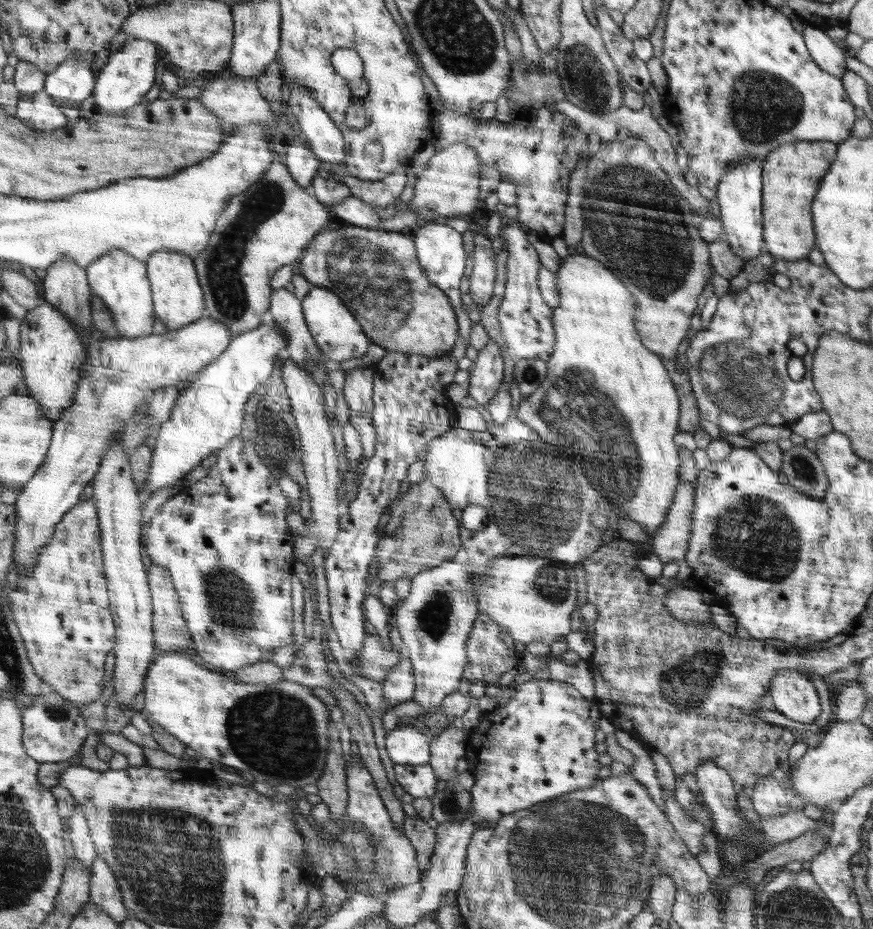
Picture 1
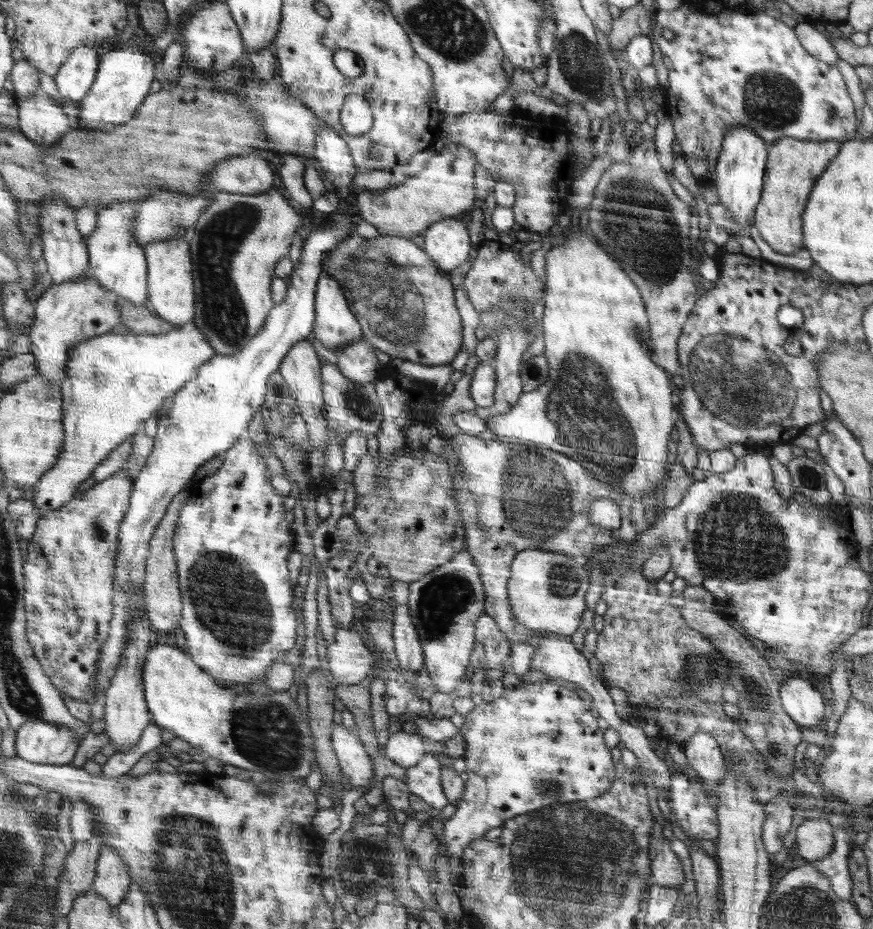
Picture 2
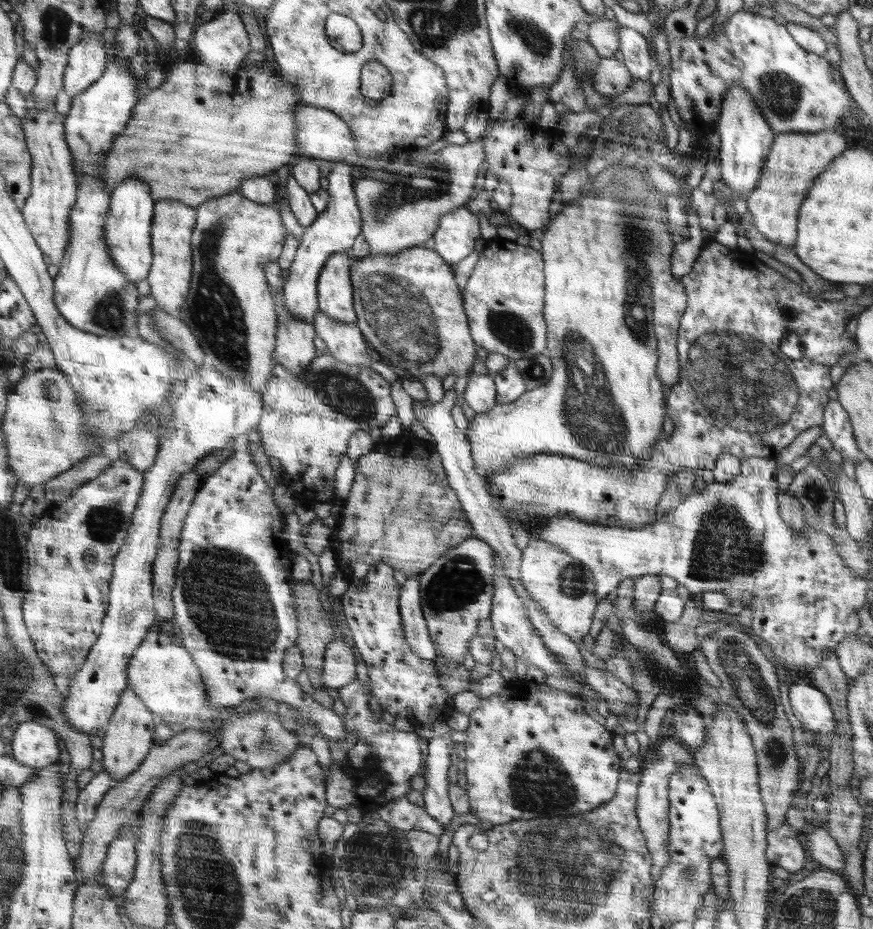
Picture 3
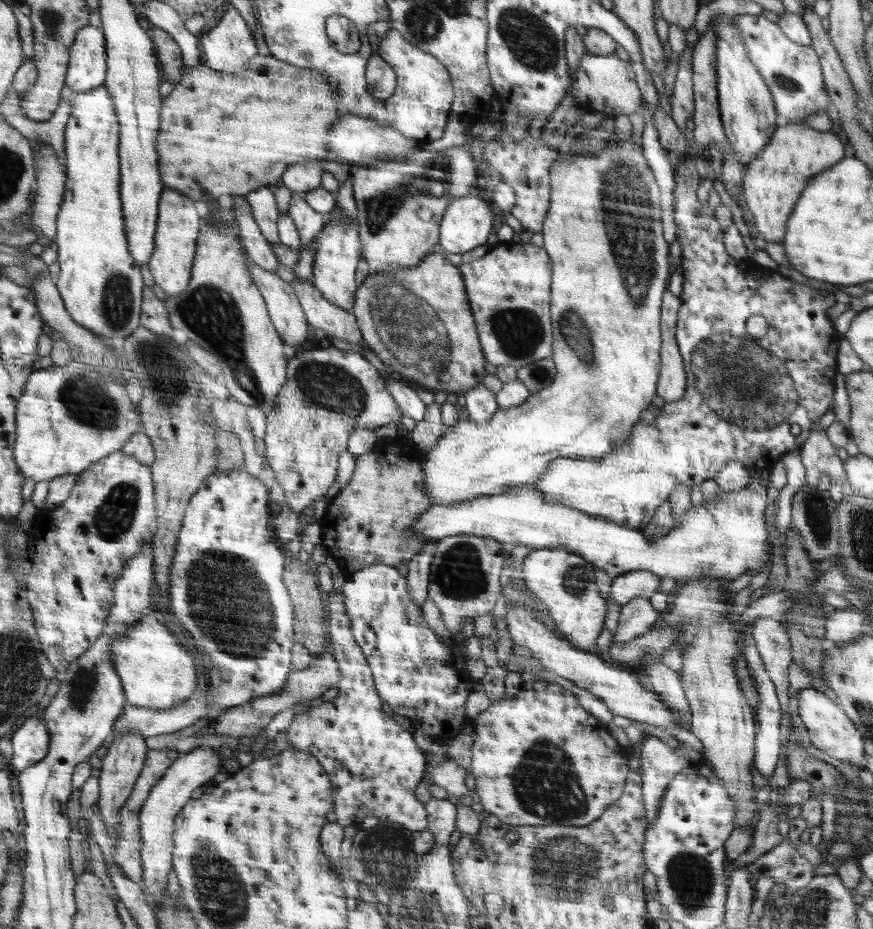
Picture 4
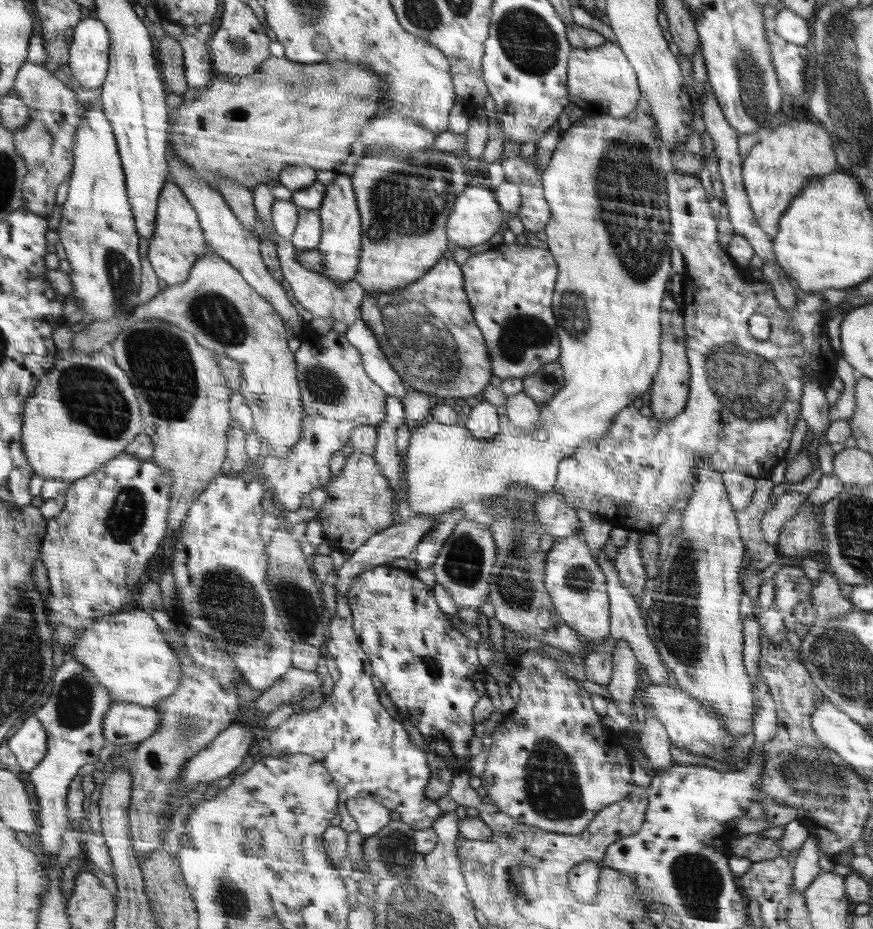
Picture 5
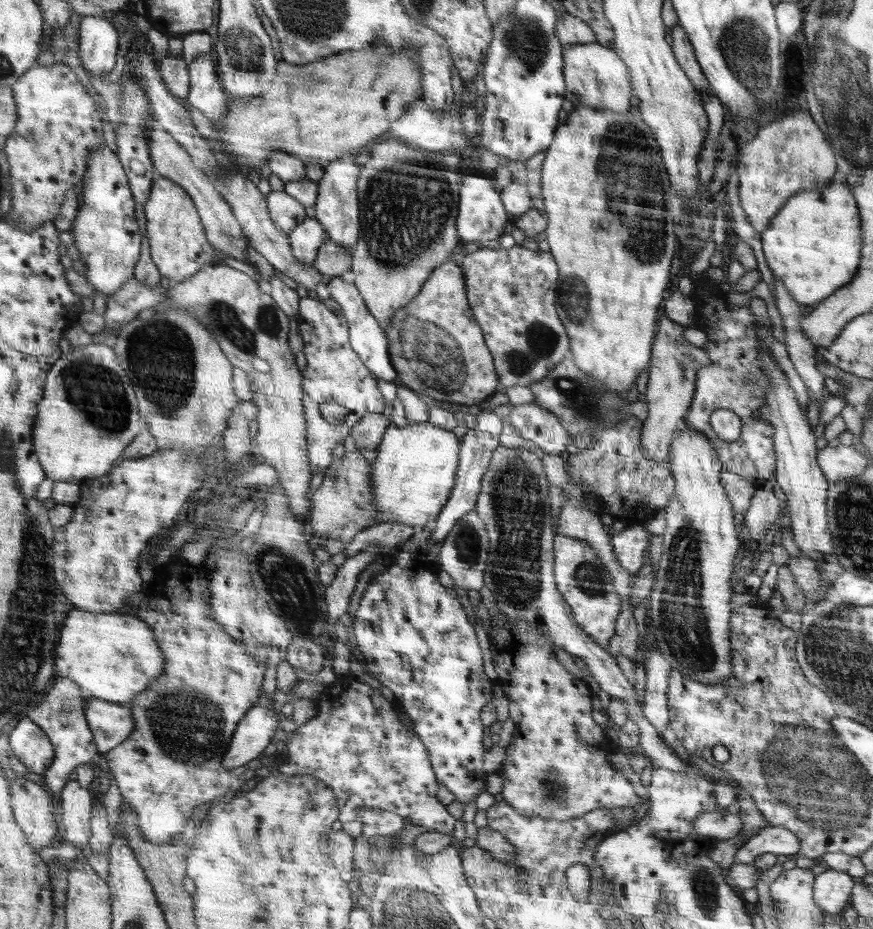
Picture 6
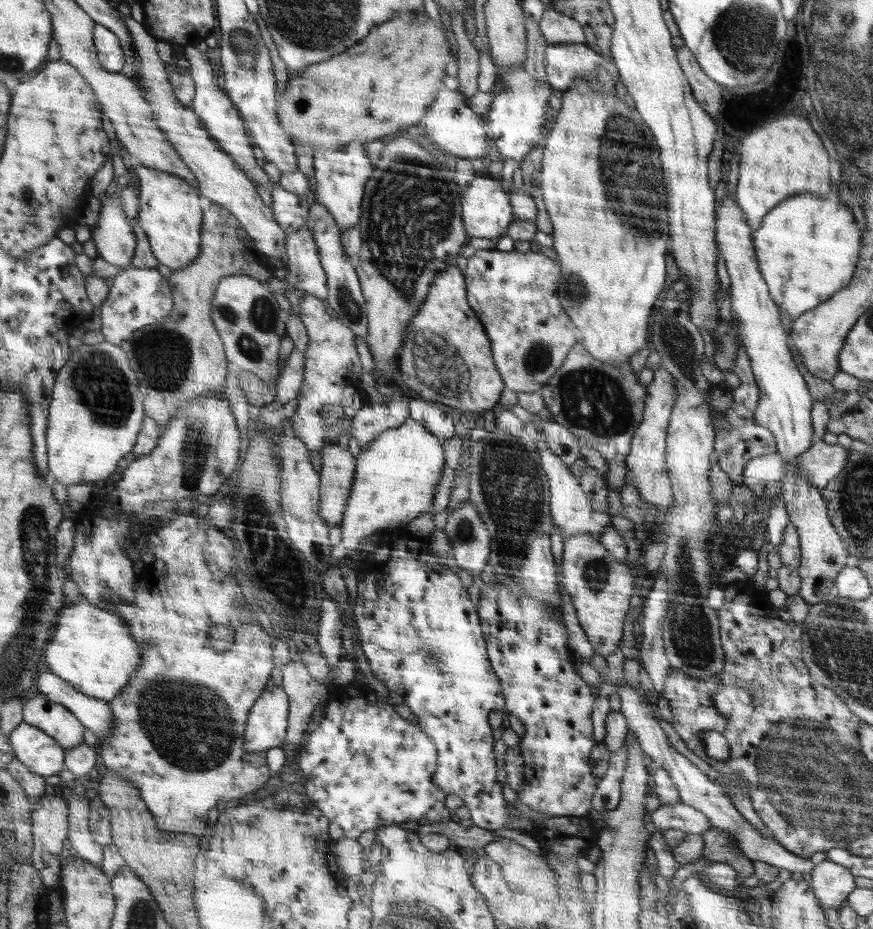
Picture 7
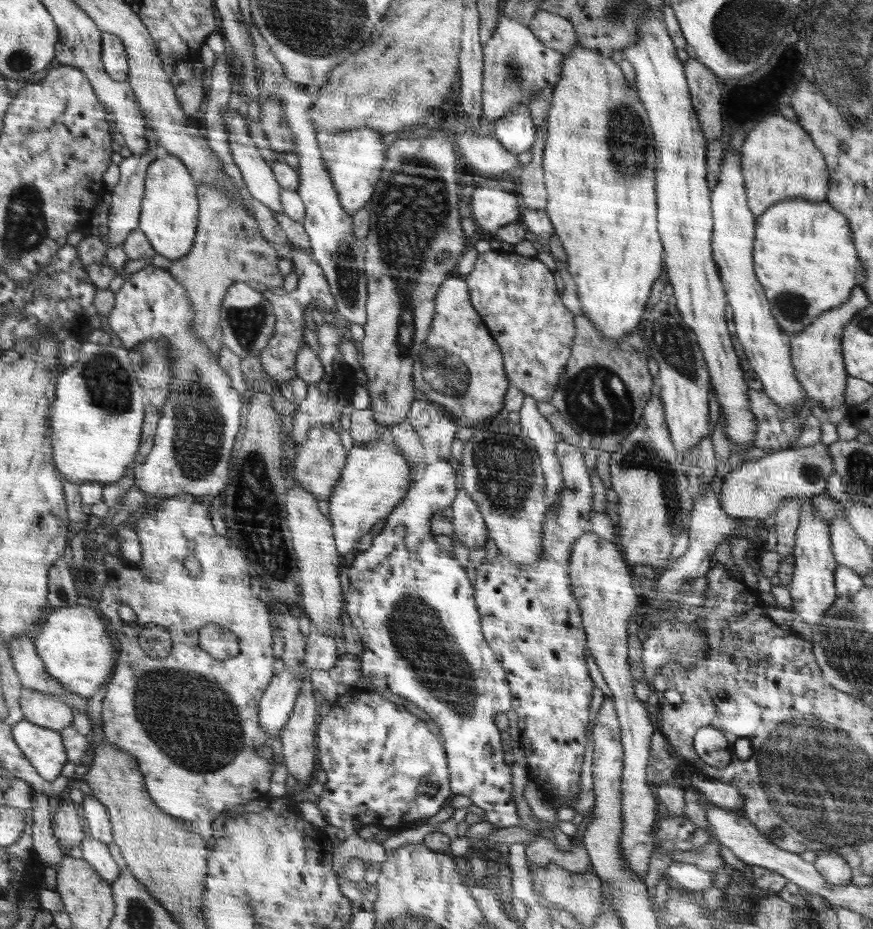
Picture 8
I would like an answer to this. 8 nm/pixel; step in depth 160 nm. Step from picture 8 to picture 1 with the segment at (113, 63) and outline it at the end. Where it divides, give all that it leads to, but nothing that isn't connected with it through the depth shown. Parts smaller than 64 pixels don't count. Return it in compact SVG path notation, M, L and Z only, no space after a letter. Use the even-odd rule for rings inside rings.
M81 60L63 62L54 72L47 74L43 90L62 104L77 107L95 90L96 77L90 65Z

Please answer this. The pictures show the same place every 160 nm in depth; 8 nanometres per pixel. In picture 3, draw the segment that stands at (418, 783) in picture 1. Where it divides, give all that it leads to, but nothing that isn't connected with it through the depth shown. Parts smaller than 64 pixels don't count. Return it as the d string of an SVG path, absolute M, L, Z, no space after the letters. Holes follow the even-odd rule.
M439 736L428 741L426 774L423 776L427 784L422 790L425 800L423 809L432 815L432 818L438 819L445 829L455 814L448 790L452 742L449 736Z

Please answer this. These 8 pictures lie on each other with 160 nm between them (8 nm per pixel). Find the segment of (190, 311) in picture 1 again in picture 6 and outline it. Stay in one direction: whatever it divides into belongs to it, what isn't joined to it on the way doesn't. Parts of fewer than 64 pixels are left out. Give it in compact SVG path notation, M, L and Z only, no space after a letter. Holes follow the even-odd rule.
M158 176L155 180L150 197L143 206L151 257L161 275L171 279L172 283L174 280L182 281L199 272L204 265L222 261L229 267L246 273L256 282L263 280L258 270L247 262L226 255L217 256L209 240L206 240L206 230L191 196L172 182L172 179Z

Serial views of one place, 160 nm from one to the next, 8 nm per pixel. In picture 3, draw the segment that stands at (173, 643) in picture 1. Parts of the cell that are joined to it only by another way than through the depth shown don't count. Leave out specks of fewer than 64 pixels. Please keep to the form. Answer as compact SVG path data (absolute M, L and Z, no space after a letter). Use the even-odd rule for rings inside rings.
M196 466L192 470L184 473L179 481L176 481L174 494L167 504L166 512L163 514L162 528L159 530L159 550L154 562L154 607L157 616L157 623L163 620L172 620L174 611L174 588L175 578L178 576L179 545L183 533L184 522L191 506L194 504L195 494L202 485L200 474L196 471Z

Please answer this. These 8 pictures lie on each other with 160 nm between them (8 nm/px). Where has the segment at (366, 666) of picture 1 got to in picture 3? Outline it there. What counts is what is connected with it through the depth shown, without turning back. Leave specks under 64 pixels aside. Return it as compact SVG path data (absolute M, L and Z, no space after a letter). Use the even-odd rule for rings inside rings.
M334 628L334 632L335 639L325 650L324 672L322 672L321 681L328 689L342 689L350 681L356 680L356 658L354 658L352 646L348 646L342 640L340 631Z

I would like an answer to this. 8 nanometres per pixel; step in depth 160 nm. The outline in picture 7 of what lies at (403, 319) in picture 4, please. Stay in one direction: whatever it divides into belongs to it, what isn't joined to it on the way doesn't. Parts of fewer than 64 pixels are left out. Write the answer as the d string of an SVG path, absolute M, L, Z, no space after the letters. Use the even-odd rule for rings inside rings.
M449 266L438 274L436 286L431 285L427 300L405 332L398 370L406 387L417 397L460 411L481 413L498 403L506 384L502 384L503 377L494 366L487 331L468 302L464 275L458 266Z

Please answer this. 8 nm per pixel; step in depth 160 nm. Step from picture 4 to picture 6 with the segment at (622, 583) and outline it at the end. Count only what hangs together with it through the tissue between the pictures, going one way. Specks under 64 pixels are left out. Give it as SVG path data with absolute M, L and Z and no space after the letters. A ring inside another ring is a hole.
M638 525L625 529L611 539L617 561L633 577L643 567L643 554L652 538L648 530Z

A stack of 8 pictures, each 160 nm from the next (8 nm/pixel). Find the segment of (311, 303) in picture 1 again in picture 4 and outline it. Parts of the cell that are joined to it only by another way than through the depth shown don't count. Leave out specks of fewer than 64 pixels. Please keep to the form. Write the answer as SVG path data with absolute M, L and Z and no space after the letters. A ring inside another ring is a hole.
M335 207L329 212L329 219L317 236L315 248L314 276L311 282L323 294L328 302L333 302L341 309L352 312L354 304L354 292L357 292L356 266L360 260L360 240L358 240L358 230L356 221L349 219L340 207Z

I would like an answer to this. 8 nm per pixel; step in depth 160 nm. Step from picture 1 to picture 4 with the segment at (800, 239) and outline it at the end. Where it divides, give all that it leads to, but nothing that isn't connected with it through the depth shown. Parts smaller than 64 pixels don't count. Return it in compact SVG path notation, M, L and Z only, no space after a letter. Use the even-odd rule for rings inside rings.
M790 122L776 130L776 138L771 139L768 150L764 150L756 162L745 165L742 188L761 238L768 243L783 243L787 220L800 194L807 189L812 176L842 161L845 144L830 131L816 132L806 124Z

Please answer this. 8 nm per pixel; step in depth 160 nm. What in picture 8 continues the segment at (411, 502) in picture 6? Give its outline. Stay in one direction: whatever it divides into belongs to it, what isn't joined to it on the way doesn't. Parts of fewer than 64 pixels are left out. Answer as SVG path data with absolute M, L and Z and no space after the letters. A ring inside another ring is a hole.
M387 435L374 442L355 443L348 453L342 476L333 488L334 493L323 505L335 528L335 547L341 556L354 551L354 544L358 544L358 540L368 534L374 524L383 525L395 506L406 498L416 480L416 476L411 476L411 470L400 444Z

